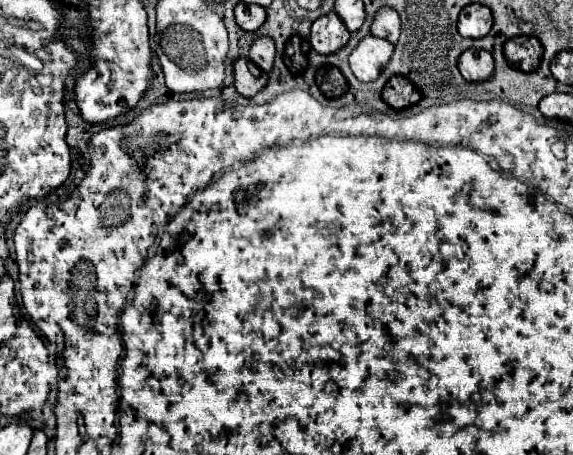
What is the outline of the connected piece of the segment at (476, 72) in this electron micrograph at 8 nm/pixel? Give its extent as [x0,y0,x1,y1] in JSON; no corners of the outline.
[458,48,494,82]

